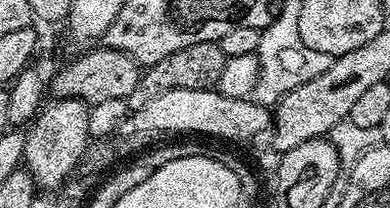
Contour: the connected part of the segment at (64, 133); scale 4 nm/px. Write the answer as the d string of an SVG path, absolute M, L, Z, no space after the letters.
M63 97L45 104L26 133L23 164L41 190L52 191L77 172L90 140L89 106L79 97Z

